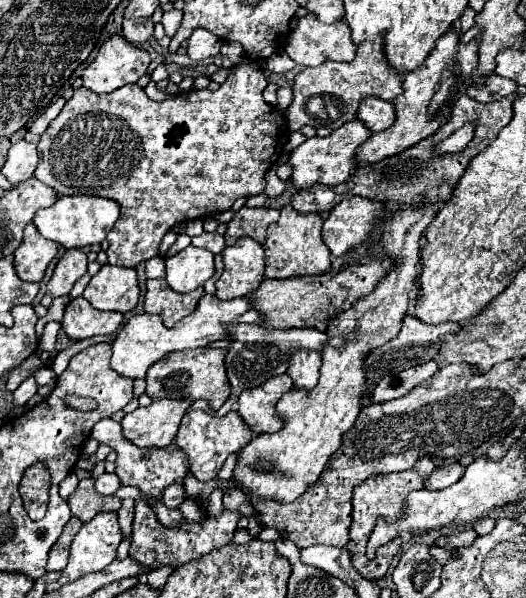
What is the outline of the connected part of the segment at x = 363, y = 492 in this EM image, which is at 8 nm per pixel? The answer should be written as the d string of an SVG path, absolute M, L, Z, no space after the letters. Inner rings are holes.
M424 455L424 459L418 459L418 463L408 469L408 471L402 471L402 473L386 473L386 475L370 475L366 481L362 481L356 489L354 489L354 499L352 499L352 505L354 505L354 511L352 511L352 527L350 527L350 543L348 543L348 551L350 551L350 557L352 557L352 563L356 567L356 571L364 577L364 579L370 579L370 581L378 581L384 577L384 573L388 571L390 567L390 561L394 559L396 553L384 553L384 555L376 555L374 561L370 561L366 557L366 539L370 535L370 531L374 529L376 525L376 519L378 517L384 517L384 519L396 519L396 515L402 513L402 507L404 507L404 499L410 491L416 491L416 489L422 489L424 487L424 479L436 469L434 461Z

